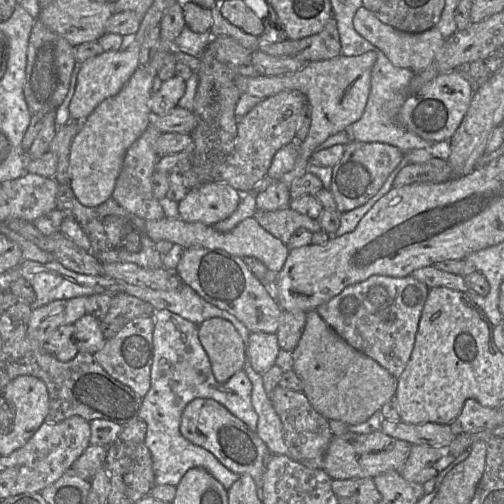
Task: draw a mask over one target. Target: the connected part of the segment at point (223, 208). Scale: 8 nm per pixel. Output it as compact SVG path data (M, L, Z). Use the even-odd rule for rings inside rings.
M226 182L203 184L187 192L178 202L179 218L214 226L237 209L242 194Z

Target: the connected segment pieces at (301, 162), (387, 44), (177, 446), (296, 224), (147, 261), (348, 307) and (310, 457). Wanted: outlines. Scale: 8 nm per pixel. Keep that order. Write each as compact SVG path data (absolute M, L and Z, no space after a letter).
M367 52L360 56L343 56L339 55L332 59L320 60L305 63L305 65L293 72L281 76L268 76L258 75L251 76L238 76L236 84L240 91L244 94L252 95L264 99L266 97L275 95L282 91L297 90L302 92L307 98L310 106L310 127L307 137L298 145L298 157L295 162L294 168L283 174L280 181L289 187L295 179L302 177L307 173L307 167L310 164L311 155L318 149L318 146L323 143L328 137L344 130L349 125L358 121L365 110L370 88L371 88L371 71L375 64L377 56L375 52Z
M363 6L356 11L353 26L363 38L379 48L395 67L410 69L415 74L424 71L435 61L445 42L436 26L421 33L403 32L381 22Z
M166 309L156 310L153 317L150 388L142 398L138 419L147 425L145 444L153 460L155 485L177 486L189 469L200 467L228 490L240 475L225 467L211 452L191 443L181 434L181 415L193 399L210 398L222 404L256 433L258 415L251 402L252 383L243 369L225 383L215 379L209 357L199 340L197 324Z
M290 207L275 211L257 209L253 218L261 227L281 240L285 245L299 228L305 228L311 233L323 231L318 220L300 214Z
M60 184L56 194L56 208L60 210L65 217L72 217L80 224L83 231L90 240L90 252L102 264L120 262L134 263L146 269L163 268L163 255L156 250L156 242L151 240L147 235L146 221L127 211L112 198L109 198L107 201L98 206L86 207L82 205L76 198L70 184Z
M372 275L347 286L315 310L348 345L379 363L398 378L414 346L420 315L429 288L412 276Z
M278 385L269 395L269 399L282 421L284 438L289 449L288 456L308 468L323 469L325 454L334 436L328 420L312 407L303 392Z

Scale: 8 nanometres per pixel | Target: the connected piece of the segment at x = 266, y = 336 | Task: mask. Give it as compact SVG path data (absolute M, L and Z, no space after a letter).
M252 332L246 345L246 357L252 368L263 375L275 364L280 349L276 333Z

